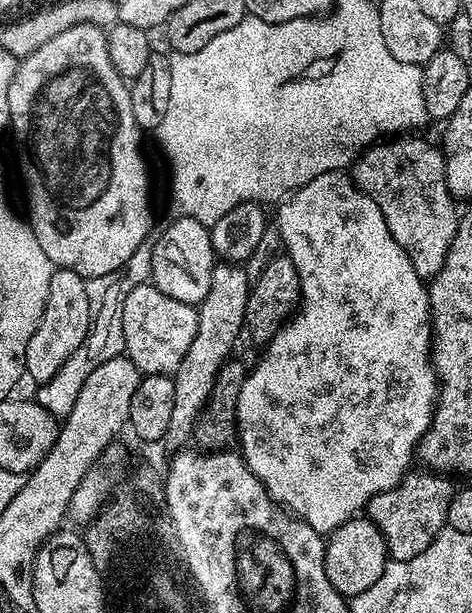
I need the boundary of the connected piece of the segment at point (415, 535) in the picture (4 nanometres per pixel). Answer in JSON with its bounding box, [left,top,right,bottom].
[366,469,454,561]

